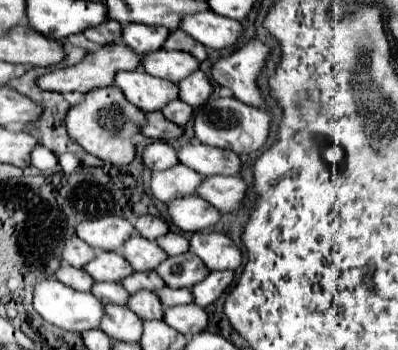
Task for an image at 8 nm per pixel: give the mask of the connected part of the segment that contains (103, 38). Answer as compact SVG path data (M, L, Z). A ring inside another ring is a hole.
M105 19L101 25L85 29L85 37L95 45L107 45L121 37L121 25L113 19Z

